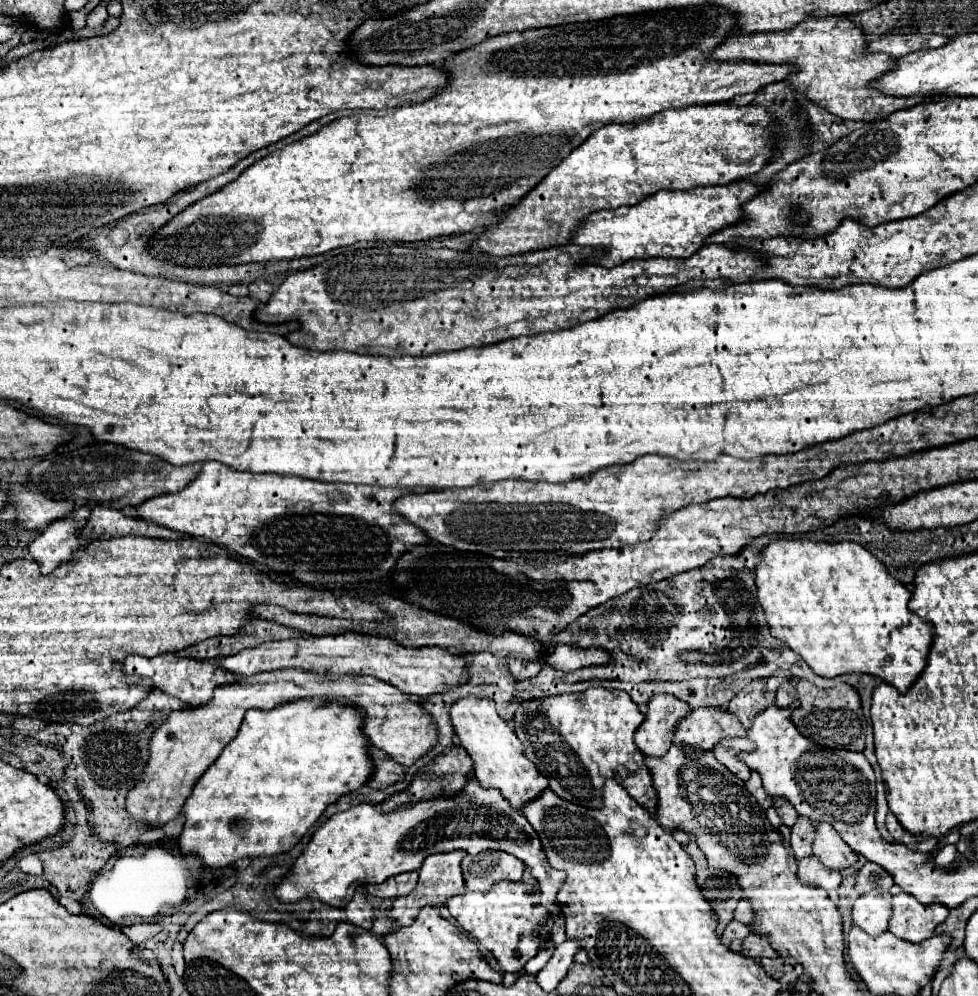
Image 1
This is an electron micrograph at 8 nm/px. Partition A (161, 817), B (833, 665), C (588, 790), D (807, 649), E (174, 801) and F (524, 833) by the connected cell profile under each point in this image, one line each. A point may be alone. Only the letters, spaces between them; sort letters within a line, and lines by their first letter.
A E
B D
C
F

